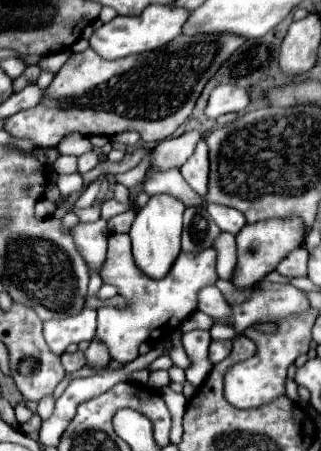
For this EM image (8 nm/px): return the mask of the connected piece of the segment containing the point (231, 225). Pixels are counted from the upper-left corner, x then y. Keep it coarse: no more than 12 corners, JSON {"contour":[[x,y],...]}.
{"contour":[[207,204],[207,212],[223,232],[237,234],[245,226],[239,210]]}

